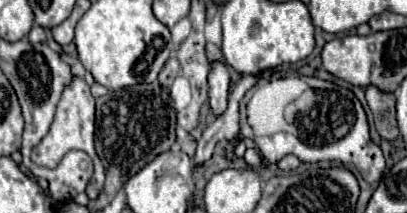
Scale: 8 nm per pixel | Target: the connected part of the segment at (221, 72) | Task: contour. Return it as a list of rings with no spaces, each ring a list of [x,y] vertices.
[[[214,63],[210,69],[210,109],[216,117],[226,111],[226,99],[230,93],[230,73],[228,67],[222,63]]]

